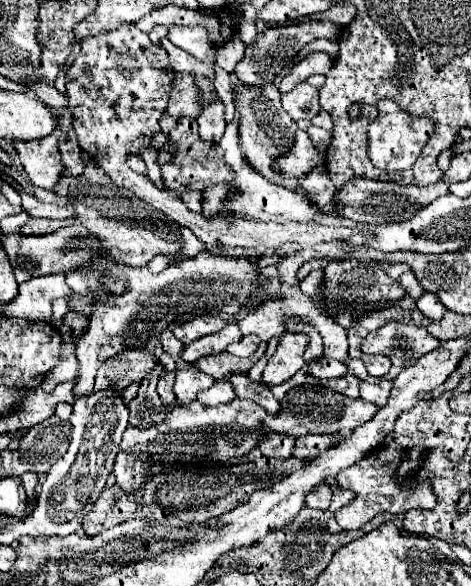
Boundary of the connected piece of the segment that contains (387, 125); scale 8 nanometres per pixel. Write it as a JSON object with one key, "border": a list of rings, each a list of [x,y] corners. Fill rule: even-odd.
{"border":[[[381,99],[377,103],[379,115],[369,125],[369,143],[367,143],[367,155],[369,161],[383,171],[405,171],[411,169],[417,161],[421,149],[429,141],[433,133],[431,119],[425,119],[425,115],[411,115],[405,109],[401,109],[391,99]]]}

